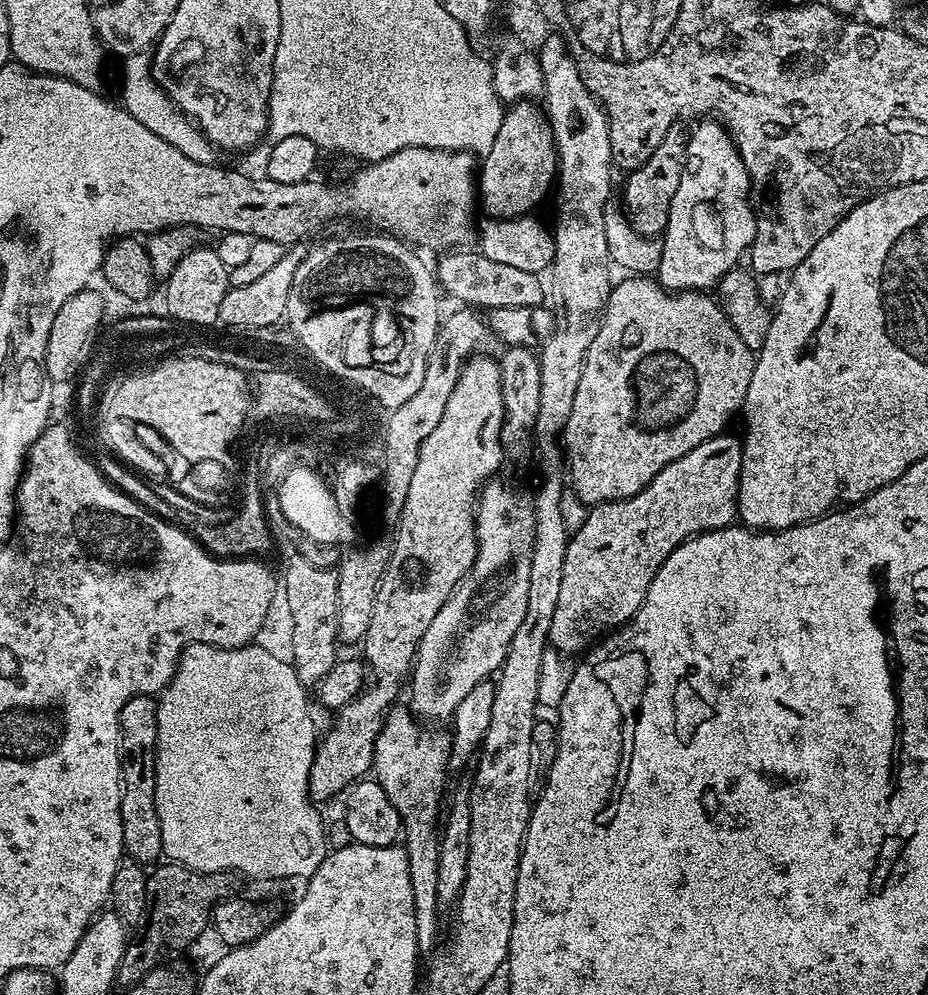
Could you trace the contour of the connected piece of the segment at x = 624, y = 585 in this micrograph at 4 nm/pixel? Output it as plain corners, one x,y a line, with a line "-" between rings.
729,434
711,436
706,442
694,446
694,450
690,450
682,458
678,458
674,462
670,462
666,465
638,494
634,494
625,500
611,500
605,504
595,505
595,507
589,511
586,522
583,523
582,528
577,532
571,533
568,541
568,549
566,550
566,566
562,570
561,589
558,590
558,602
555,606
549,634
549,645
553,649
566,656
572,656
572,653
582,649
582,651
585,651
592,643
601,639
606,633
626,624
631,620
632,615
642,606
644,591
650,586
650,582
654,582
654,574
658,574
662,562
666,562
666,558
670,558
670,554
679,544
686,542
691,536
700,535
701,532
713,532
719,528
727,528
737,519
736,495
738,494
738,482
740,481
740,471
742,470
742,450
744,446
739,435
728,435

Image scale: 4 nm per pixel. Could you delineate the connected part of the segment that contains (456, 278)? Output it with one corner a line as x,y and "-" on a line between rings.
452,250
440,260
440,265
435,265
434,275
438,281
439,287
445,293
449,292
456,300
464,306
471,306
476,310
491,310
502,307
526,307
535,309
536,303
540,300
540,279
541,277
534,272
526,270
517,270
514,266
506,266
503,262
490,262
490,258
481,256
479,251
460,252
464,250

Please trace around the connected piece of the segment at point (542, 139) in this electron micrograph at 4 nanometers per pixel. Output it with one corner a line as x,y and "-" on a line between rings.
516,102
505,111
502,126
498,126
498,138
494,138
494,146
483,157
478,172
478,196
489,217
515,218
531,213
532,207
553,191
558,171
556,142
545,113
534,105

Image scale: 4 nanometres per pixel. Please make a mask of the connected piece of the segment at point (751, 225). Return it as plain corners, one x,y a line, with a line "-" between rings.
712,118
700,123
704,122
691,129
682,180
670,202
669,220
662,233
658,279
663,288
673,292
715,289
722,277
741,263
743,251
751,248
755,238
757,213
748,201
748,191
752,192
754,187
747,168
727,127
720,122
715,124

